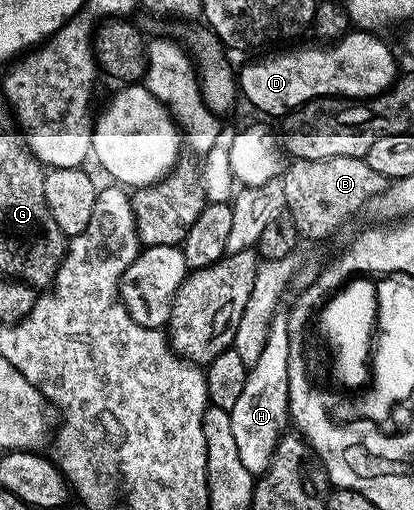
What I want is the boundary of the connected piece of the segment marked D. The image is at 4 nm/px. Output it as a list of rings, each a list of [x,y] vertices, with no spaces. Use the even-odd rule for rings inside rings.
[[[356,29],[333,45],[317,45],[288,51],[238,71],[236,80],[242,97],[266,115],[284,117],[297,107],[318,98],[366,99],[393,86],[398,77],[396,61],[389,47],[373,32]]]

